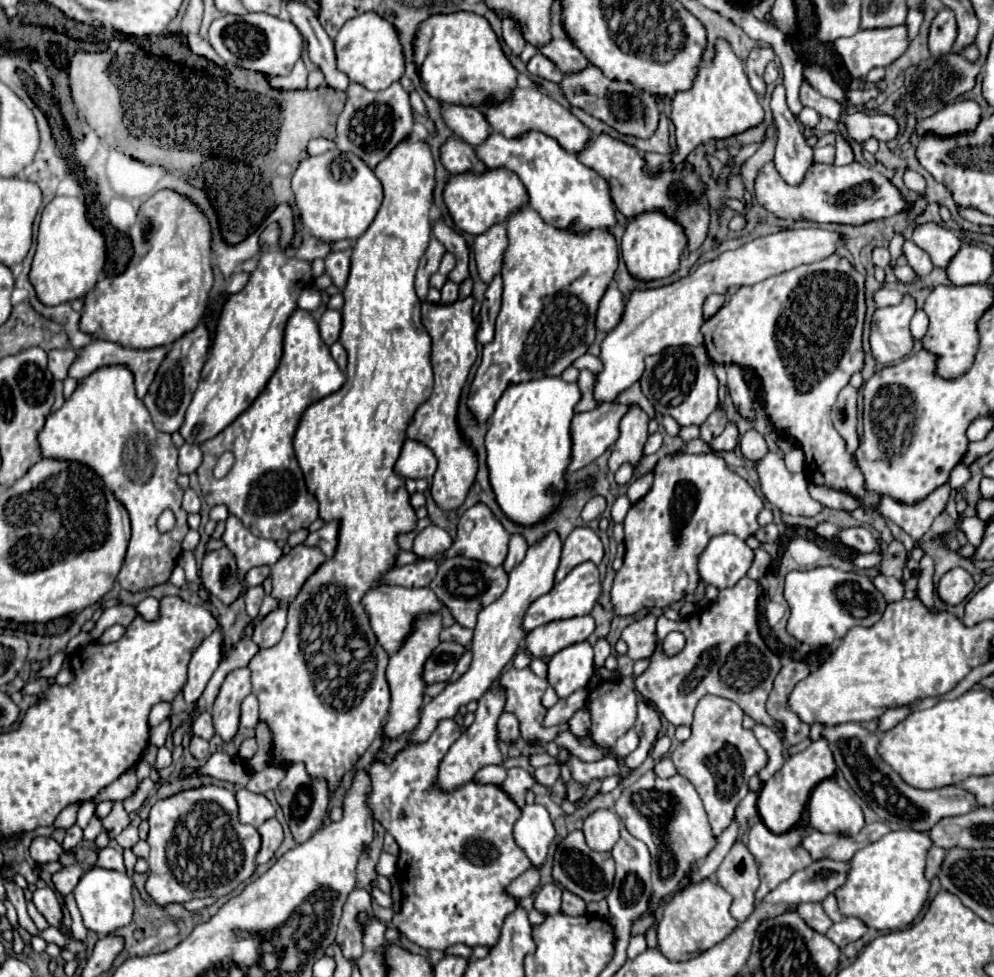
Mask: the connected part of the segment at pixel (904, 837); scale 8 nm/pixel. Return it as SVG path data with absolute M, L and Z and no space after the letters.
M890 831L888 835L884 835L884 839L870 843L864 849L858 849L848 861L848 875L844 885L834 891L840 913L844 917L858 917L864 925L878 931L894 931L894 929L908 927L916 919L916 915L922 911L928 897L930 883L924 879L924 863L926 863L926 853L930 847L932 847L932 841L926 833Z

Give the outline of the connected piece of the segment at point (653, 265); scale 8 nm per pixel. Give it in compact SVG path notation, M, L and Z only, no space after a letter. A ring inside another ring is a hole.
M648 211L648 213L636 215L628 223L620 247L622 247L624 263L634 277L644 281L662 279L672 275L678 269L680 255L686 247L686 235L684 235L684 227L676 219L668 217L662 211Z

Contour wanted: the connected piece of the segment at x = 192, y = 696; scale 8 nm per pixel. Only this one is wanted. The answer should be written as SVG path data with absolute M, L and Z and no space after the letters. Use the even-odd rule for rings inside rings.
M218 625L212 631L212 635L208 635L202 641L202 645L194 651L192 661L188 665L188 681L182 689L186 703L196 703L200 699L212 673L218 669L222 661L222 641L224 641L224 635Z

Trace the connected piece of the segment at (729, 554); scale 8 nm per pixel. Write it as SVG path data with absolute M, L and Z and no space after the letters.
M722 533L710 539L698 559L698 575L718 589L734 587L750 569L754 551L736 535Z

